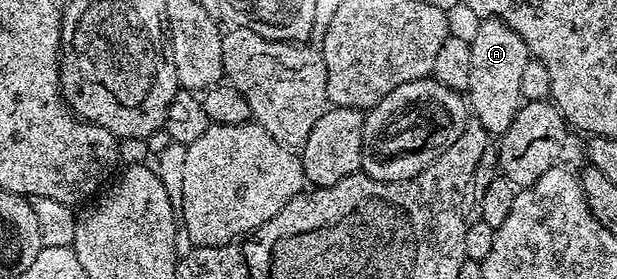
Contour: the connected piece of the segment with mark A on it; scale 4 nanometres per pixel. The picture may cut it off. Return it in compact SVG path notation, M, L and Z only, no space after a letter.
M487 17L481 19L477 24L479 25L473 36L470 36L468 40L470 57L468 61L467 86L464 94L467 107L469 104L474 114L473 119L489 132L489 135L499 136L509 128L509 124L513 120L513 116L520 105L522 98L520 94L520 80L522 66L524 65L524 61L528 58L527 48L525 43L522 42L522 38L518 37L518 34L516 34L514 30L510 30L510 28L500 20Z

